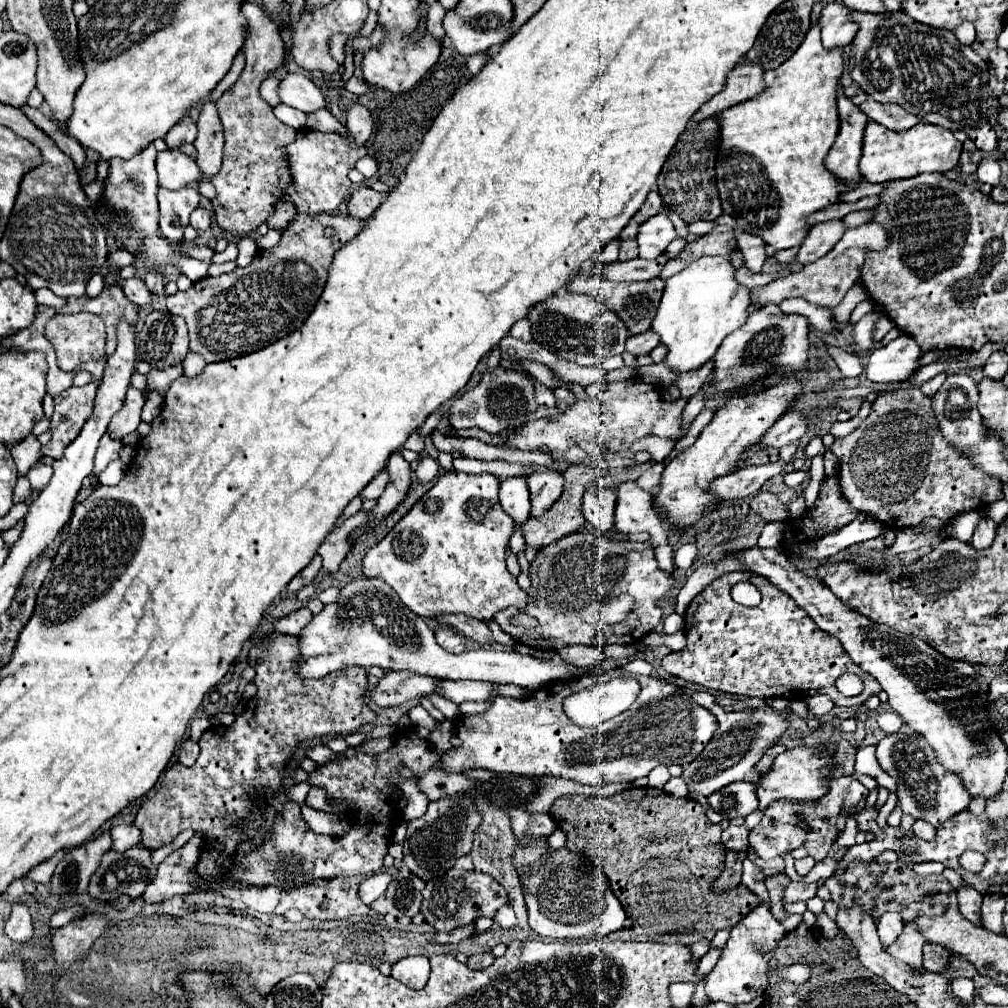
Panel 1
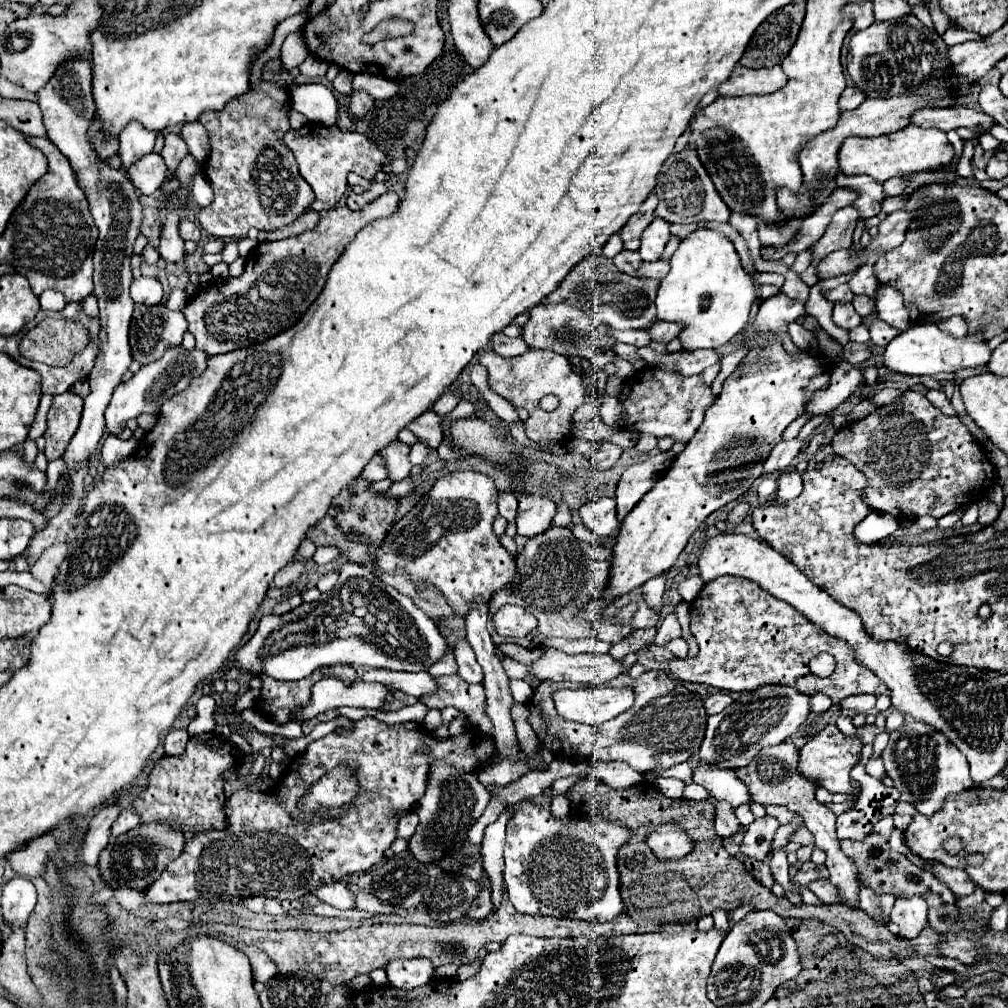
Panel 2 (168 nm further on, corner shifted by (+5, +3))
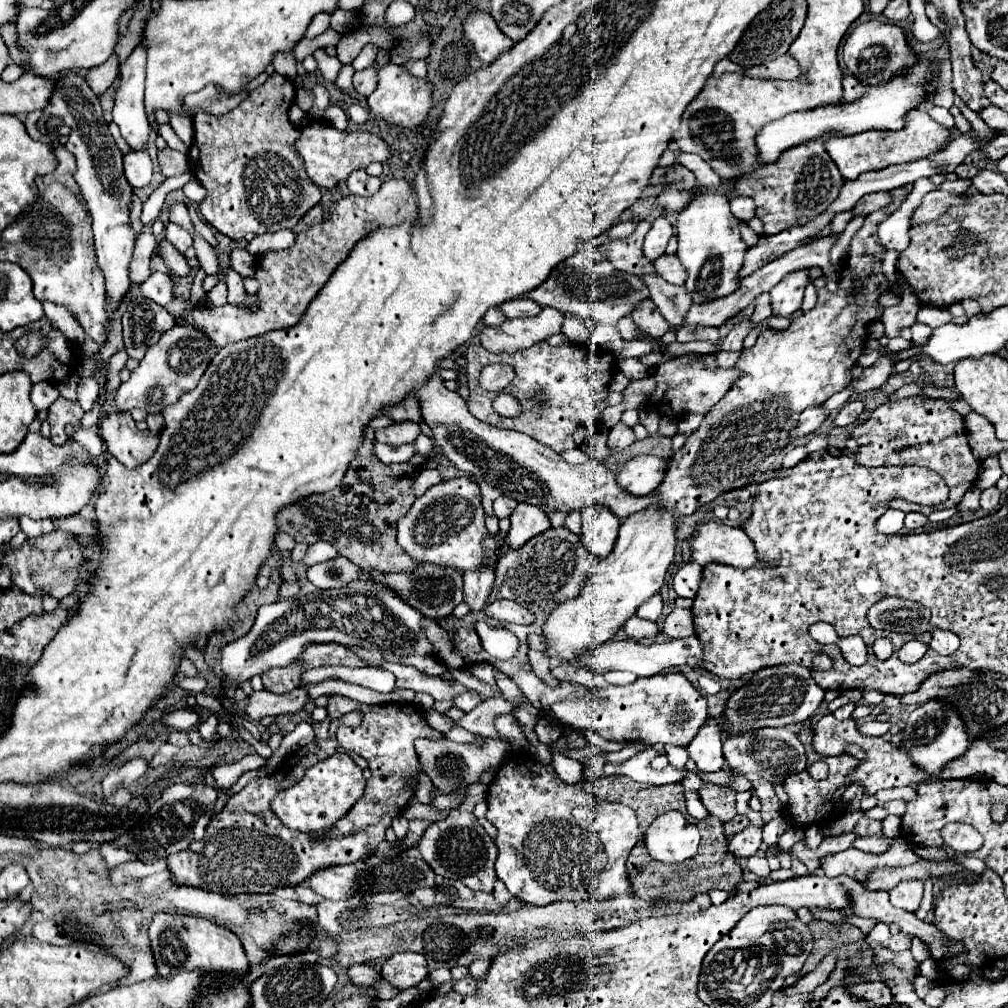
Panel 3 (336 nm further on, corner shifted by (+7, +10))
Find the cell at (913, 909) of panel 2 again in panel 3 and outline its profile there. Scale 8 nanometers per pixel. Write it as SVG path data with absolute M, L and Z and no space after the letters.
M905 879L889 895L891 895L893 907L905 909L905 911L917 911L923 897L923 883L919 879Z

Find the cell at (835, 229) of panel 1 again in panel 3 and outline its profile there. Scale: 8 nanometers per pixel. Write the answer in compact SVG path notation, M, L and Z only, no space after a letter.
M877 191L877 193L865 195L863 199L859 199L859 203L855 205L853 213L855 215L859 215L859 213L873 213L873 211L879 211L879 209L887 207L891 201L893 201L893 197L891 197L889 191Z

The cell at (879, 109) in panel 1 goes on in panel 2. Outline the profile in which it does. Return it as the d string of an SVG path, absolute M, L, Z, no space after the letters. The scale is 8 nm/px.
M923 108L911 114L911 124L921 128L941 128L943 132L955 130L959 126L975 130L983 126L987 132L995 124L987 114L971 108Z

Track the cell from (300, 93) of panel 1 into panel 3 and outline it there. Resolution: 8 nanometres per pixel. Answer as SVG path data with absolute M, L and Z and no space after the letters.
M329 105L329 107L327 107L325 119L327 119L331 125L335 125L339 131L347 131L347 129L349 129L349 117L347 117L347 113L345 113L343 109L335 107L335 105Z

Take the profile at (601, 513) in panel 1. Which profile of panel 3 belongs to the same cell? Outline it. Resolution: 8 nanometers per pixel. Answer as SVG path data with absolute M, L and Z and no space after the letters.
M591 507L585 509L581 515L583 515L581 541L585 549L595 557L595 561L609 557L617 541L621 525L619 519L615 519L615 515L611 515L611 511L607 511L605 507Z

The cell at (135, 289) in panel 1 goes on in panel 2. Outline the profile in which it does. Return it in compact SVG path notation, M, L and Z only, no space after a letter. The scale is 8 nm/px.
M135 278L131 284L131 298L137 304L145 304L145 306L153 306L159 304L163 298L163 288L159 284L159 280L155 278Z

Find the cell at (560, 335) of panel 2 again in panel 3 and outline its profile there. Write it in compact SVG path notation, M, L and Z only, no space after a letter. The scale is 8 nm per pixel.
M543 307L537 317L527 319L505 319L499 327L483 327L479 343L487 351L515 353L523 351L537 341L545 341L549 335L561 333L563 313L553 307Z

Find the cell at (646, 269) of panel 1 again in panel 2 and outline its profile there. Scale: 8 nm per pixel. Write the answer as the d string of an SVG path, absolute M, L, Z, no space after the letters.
M655 260L655 262L643 262L641 268L637 268L637 276L639 278L665 278L665 274L669 272L669 262L665 260Z

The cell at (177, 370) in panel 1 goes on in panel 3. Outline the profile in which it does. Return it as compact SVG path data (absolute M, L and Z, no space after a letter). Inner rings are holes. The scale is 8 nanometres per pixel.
M177 323L173 329L169 329L147 353L145 359L139 363L139 367L131 373L131 379L121 383L121 387L115 393L115 403L121 411L131 411L133 407L141 407L147 409L147 413L161 413L163 407L173 405L179 401L179 397L191 389L195 389L195 385L199 383L201 375L207 369L207 363L217 355L217 347L209 341L209 337L193 327L193 325L185 325L185 323ZM177 347L177 363L179 369L171 371L169 365L169 355L171 351Z

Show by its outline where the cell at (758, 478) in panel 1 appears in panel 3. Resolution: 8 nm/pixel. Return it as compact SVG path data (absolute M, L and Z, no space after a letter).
M817 405L817 407L807 407L807 409L799 415L799 427L795 427L793 439L811 435L811 433L827 419L827 415L829 415L829 411L825 411L821 405Z

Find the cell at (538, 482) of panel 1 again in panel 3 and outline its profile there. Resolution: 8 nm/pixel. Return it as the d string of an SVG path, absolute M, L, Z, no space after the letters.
M521 503L511 513L509 519L511 519L511 529L507 533L509 549L523 547L531 537L535 537L535 535L539 535L551 527L547 515L539 507L527 505L527 503Z

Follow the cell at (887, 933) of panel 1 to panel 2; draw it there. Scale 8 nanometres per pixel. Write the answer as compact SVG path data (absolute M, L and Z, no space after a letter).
M861 886L859 898L861 898L861 910L867 912L877 924L889 922L889 914L891 914L891 908L893 908L891 896L877 896L869 888Z

